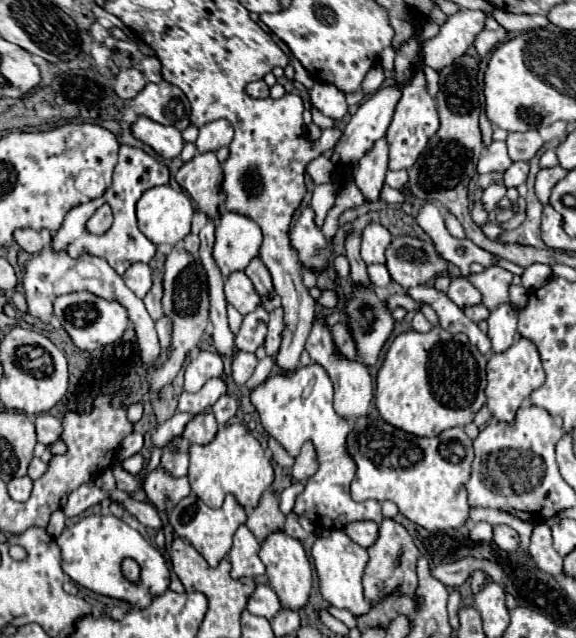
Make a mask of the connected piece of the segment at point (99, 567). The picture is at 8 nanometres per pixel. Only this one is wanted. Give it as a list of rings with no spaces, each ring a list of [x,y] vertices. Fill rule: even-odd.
[[[87,515],[73,527],[65,529],[57,545],[61,549],[63,571],[79,585],[115,599],[129,601],[139,607],[147,607],[155,595],[161,595],[169,587],[169,565],[161,553],[151,547],[139,531],[117,519],[115,515]],[[133,559],[141,567],[139,581],[129,581],[121,573],[121,563]]]

